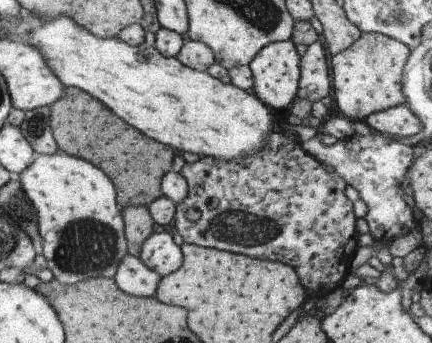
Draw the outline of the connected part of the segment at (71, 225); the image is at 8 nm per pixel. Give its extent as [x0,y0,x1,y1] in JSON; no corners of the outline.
[16,150,127,284]

